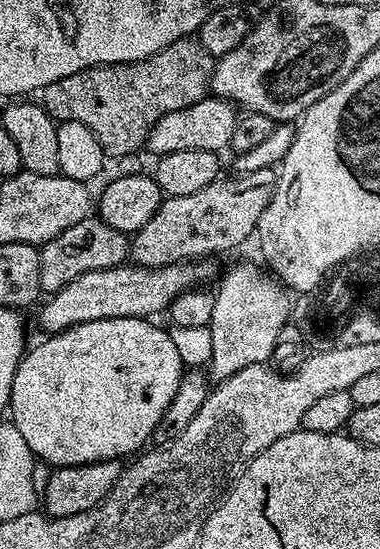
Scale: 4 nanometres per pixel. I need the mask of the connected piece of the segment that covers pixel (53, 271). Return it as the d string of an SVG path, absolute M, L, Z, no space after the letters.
M90 216L67 228L67 232L55 236L55 240L44 243L40 252L39 280L42 291L50 295L75 280L75 276L83 276L83 272L99 272L103 268L122 265L130 257L131 242L123 232L111 228L96 216Z

